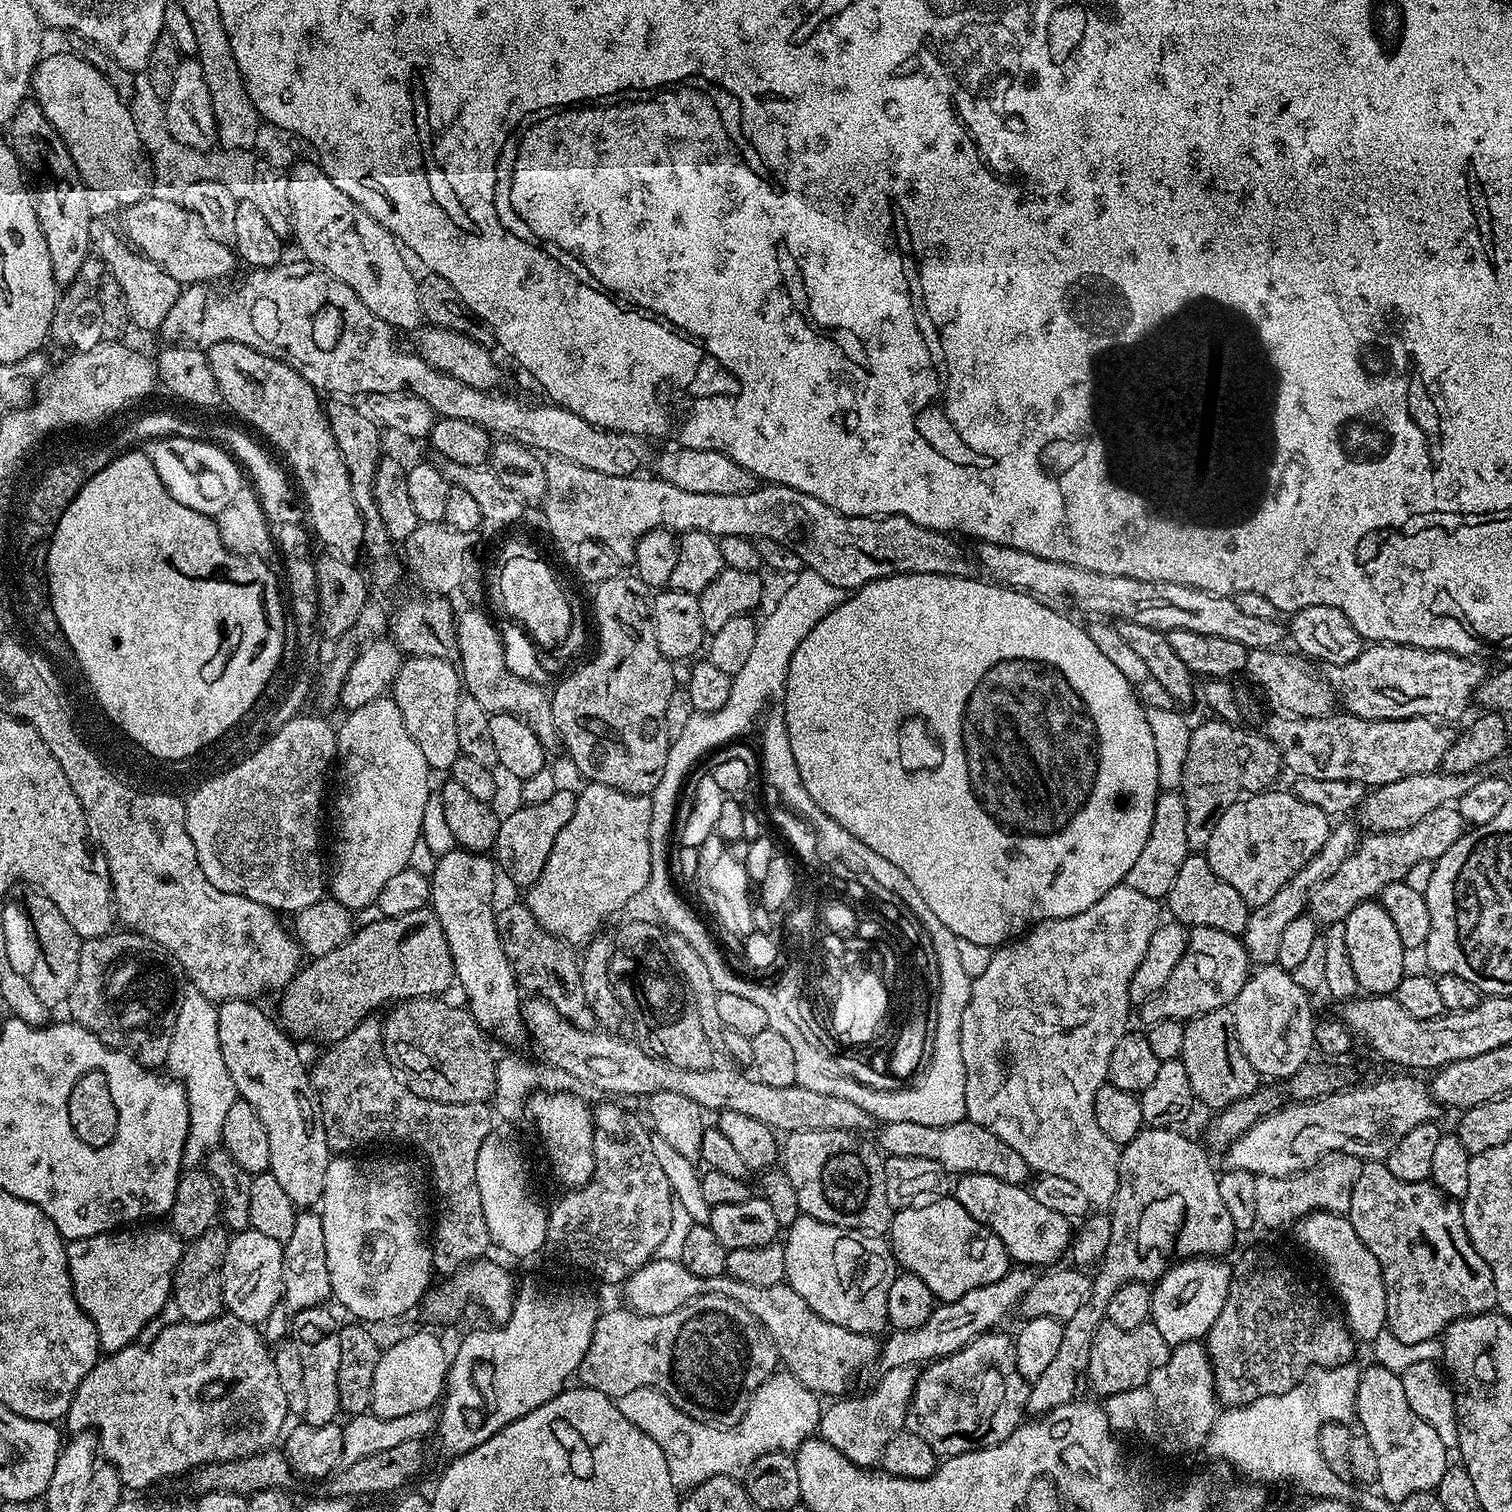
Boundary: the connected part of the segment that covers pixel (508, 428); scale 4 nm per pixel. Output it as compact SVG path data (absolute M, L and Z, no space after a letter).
M281 262L273 266L273 268L253 268L247 274L241 284L232 284L229 288L223 288L225 285L220 282L211 284L190 284L180 289L180 296L174 302L174 306L170 306L170 310L166 314L166 318L159 321L158 336L164 339L163 343L168 346L195 346L201 350L213 348L218 342L242 342L246 346L250 346L254 350L258 350L262 354L266 354L275 360L281 360L283 364L289 364L295 372L302 378L306 378L306 382L310 382L310 386L315 388L321 394L327 392L336 392L340 398L356 398L359 392L363 394L394 394L395 392L408 392L411 396L422 398L422 402L426 402L426 406L430 406L437 417L440 418L458 418L462 422L474 422L481 424L482 427L500 438L511 438L520 444L526 445L533 450L539 450L541 453L548 456L560 456L563 460L574 462L578 466L586 466L586 470L598 470L602 474L610 474L611 476L634 476L641 471L640 468L648 460L648 448L643 439L638 436L631 436L625 432L609 432L603 428L595 428L590 422L586 422L586 418L582 418L577 412L572 412L569 408L559 408L557 404L551 402L543 402L544 404L531 404L528 400L519 400L516 396L507 396L501 390L485 390L475 388L474 386L466 386L466 382L462 382L458 378L454 378L450 374L446 374L442 370L438 370L434 366L430 366L421 358L415 351L407 352L404 348L399 348L396 345L394 329L392 325L387 324L385 320L378 319L374 313L366 306L366 302L362 302L362 298L358 298L358 294L354 294L354 290L350 290L350 286L346 286L346 282L342 282L338 278L334 278L328 272L324 272L315 264L307 262L299 262L300 264L288 264L289 262Z

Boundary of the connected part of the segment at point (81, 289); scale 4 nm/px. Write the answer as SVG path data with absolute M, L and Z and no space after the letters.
M88 255L86 262L82 262L82 270L78 270L76 281L67 285L56 301L51 339L56 339L67 350L85 352L99 344L117 343L127 328L130 328L130 321L122 286L118 286L102 257Z

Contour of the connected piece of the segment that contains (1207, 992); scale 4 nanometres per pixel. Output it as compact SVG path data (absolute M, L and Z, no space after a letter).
M1206 926L1193 927L1188 932L1186 950L1178 966L1174 966L1174 974L1166 978L1166 986L1162 986L1159 994L1139 1005L1141 1025L1157 1024L1163 1020L1187 1022L1193 1020L1195 1016L1201 1016L1219 1008L1228 1008L1242 990L1249 975L1248 952L1239 935L1232 935Z

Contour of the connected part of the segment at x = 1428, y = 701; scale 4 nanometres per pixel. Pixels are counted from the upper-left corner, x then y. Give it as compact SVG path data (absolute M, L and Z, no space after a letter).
M1372 642L1365 647L1362 654L1358 654L1358 658L1354 658L1354 662L1346 662L1346 666L1331 666L1327 669L1326 679L1330 687L1332 687L1335 699L1345 704L1347 711L1351 715L1358 718L1366 718L1367 720L1405 720L1406 718L1418 718L1426 716L1429 718L1444 718L1440 716L1460 716L1468 708L1468 703L1473 703L1476 687L1484 680L1486 668L1479 664L1479 659L1459 656L1453 652L1443 652L1442 650L1434 650L1433 648L1415 648L1413 644L1386 644L1383 642Z

